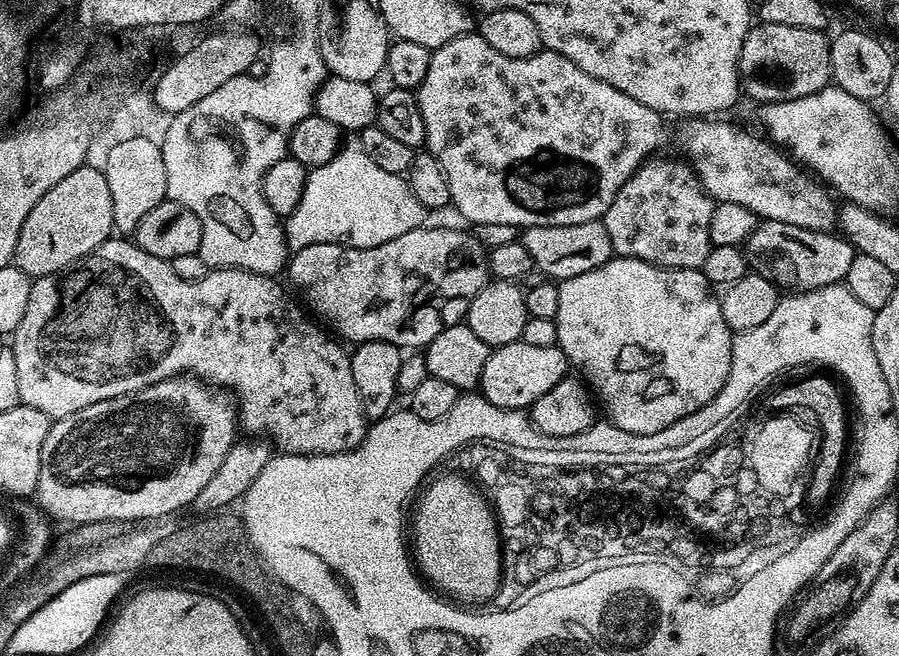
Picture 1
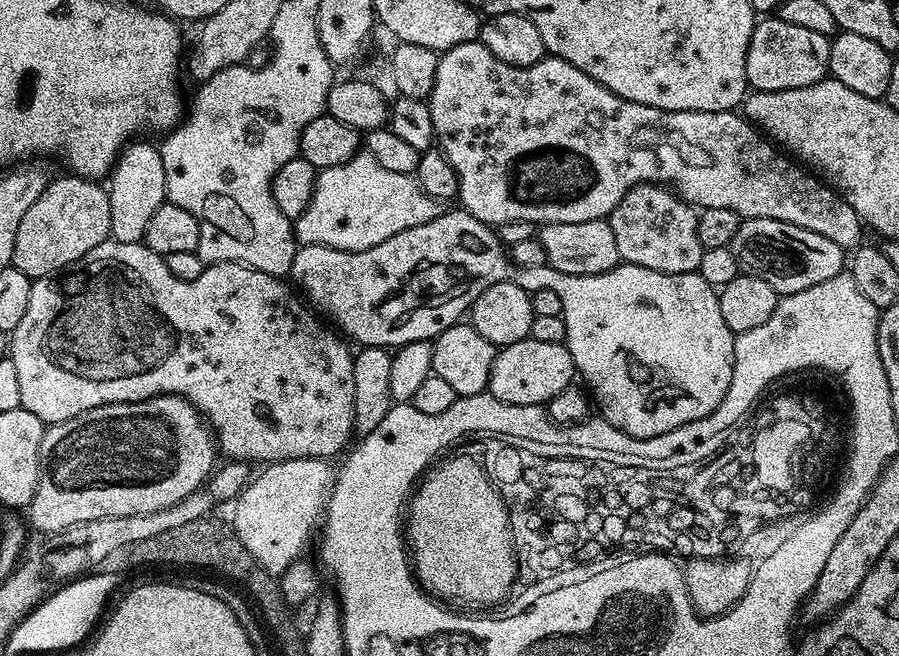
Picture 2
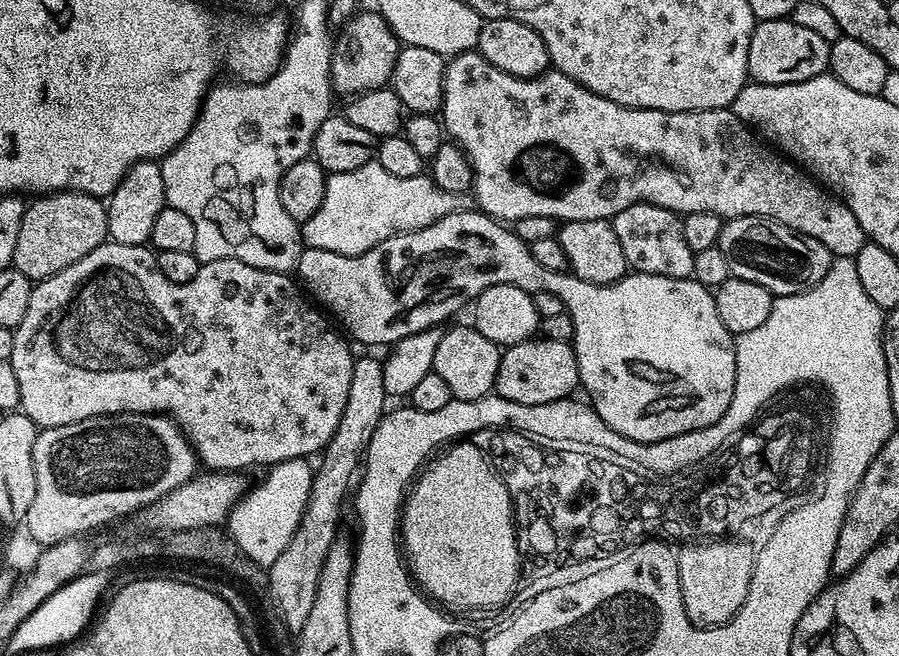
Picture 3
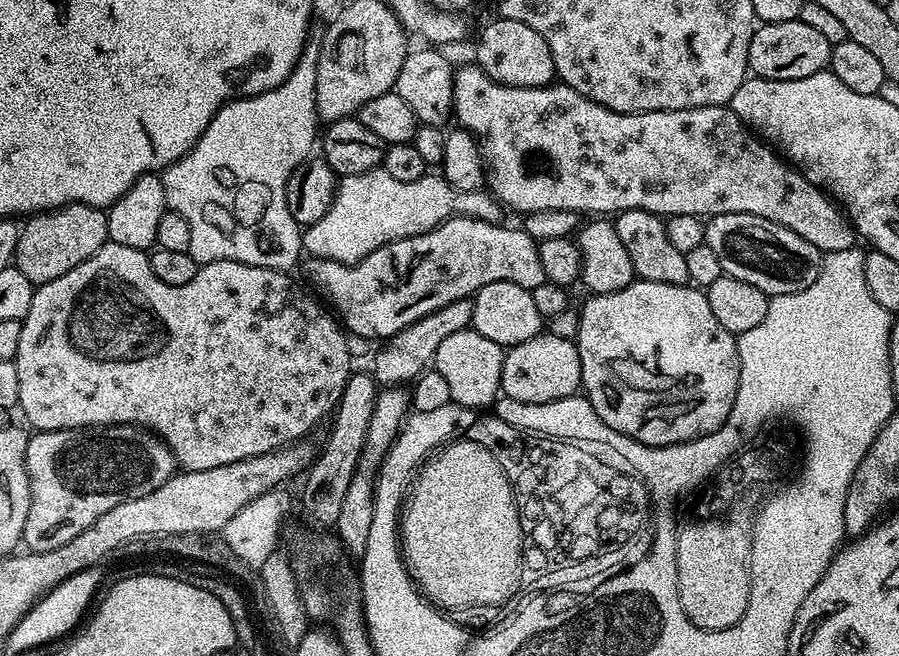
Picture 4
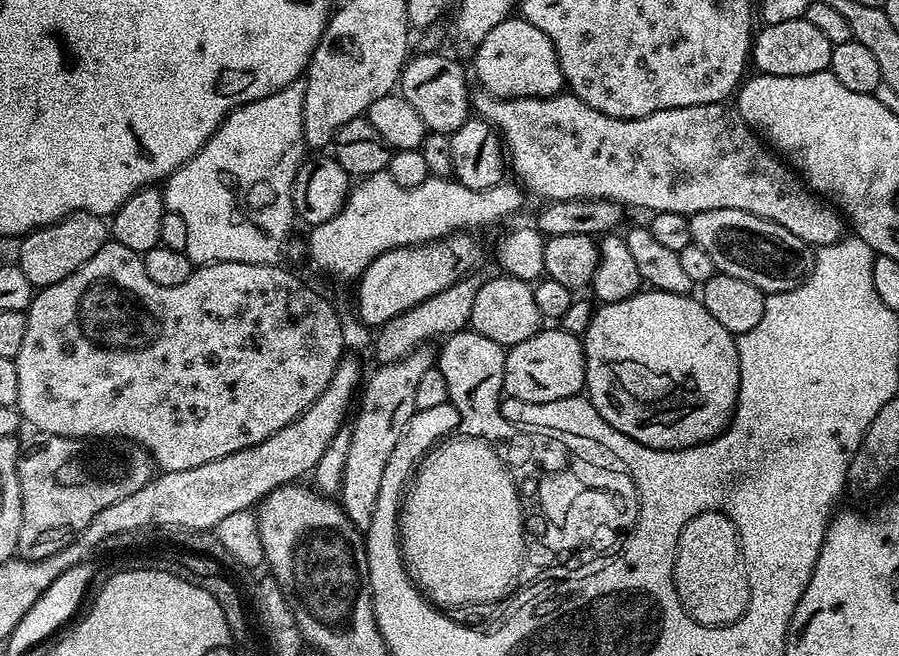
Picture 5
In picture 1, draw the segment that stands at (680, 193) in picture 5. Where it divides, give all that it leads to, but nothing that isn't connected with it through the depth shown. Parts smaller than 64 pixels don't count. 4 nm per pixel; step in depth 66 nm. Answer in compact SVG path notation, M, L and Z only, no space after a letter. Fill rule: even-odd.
M479 34L459 36L435 49L430 58L430 70L426 70L426 78L422 78L415 94L418 110L422 110L422 123L426 126L426 151L438 158L446 174L452 195L451 207L457 208L472 226L505 224L523 230L534 226L574 226L574 222L599 220L606 214L610 202L614 202L618 190L622 190L622 186L664 140L665 117L661 113L650 110L650 106L642 106L642 102L630 98L630 94L622 94L622 90L614 90L614 86L598 78L590 78L590 74L578 70L570 58L547 50L526 58L506 58L506 54L498 54L498 50L494 50L494 46L490 46L490 42L483 40ZM692 118L685 124L688 125L684 128L683 155L690 161L696 175L700 177L700 184L713 201L735 202L737 206L754 210L760 220L786 222L790 226L802 226L802 230L832 232L837 227L838 204L833 195L819 179L801 170L796 161L785 155L777 145L767 139L759 140L758 137L727 124L724 118Z

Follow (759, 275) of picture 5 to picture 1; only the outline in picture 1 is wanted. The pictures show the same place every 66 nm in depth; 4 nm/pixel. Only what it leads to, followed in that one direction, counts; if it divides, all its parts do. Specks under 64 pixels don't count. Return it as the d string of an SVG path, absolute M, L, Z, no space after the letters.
M760 220L754 234L750 234L742 247L751 271L775 284L777 289L792 294L841 283L846 270L850 270L850 262L858 255L843 235L802 230L802 226L790 226L786 222L773 220Z

